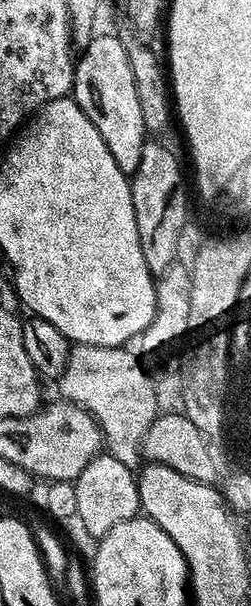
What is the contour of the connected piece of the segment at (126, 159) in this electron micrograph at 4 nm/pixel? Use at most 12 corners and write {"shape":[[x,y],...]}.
{"shape":[[126,40],[80,48],[71,97],[115,165],[139,169],[147,142]]}

